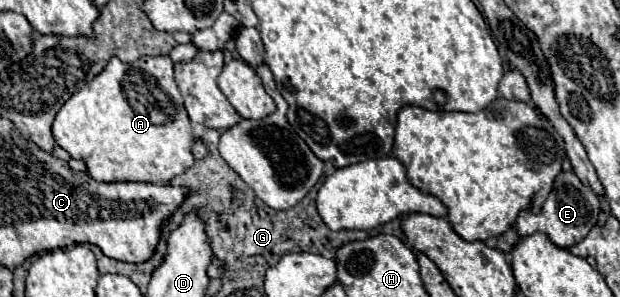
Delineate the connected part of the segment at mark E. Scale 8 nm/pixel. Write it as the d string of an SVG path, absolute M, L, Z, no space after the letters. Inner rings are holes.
M561 171L555 177L551 193L545 197L541 211L537 215L533 215L531 209L525 209L519 213L517 231L521 237L533 235L537 231L547 233L555 245L569 249L571 245L575 245L577 241L581 241L589 233L589 229L597 223L597 217L599 217L599 199L593 193L593 189L583 185L579 181L579 177L575 175L575 171Z

